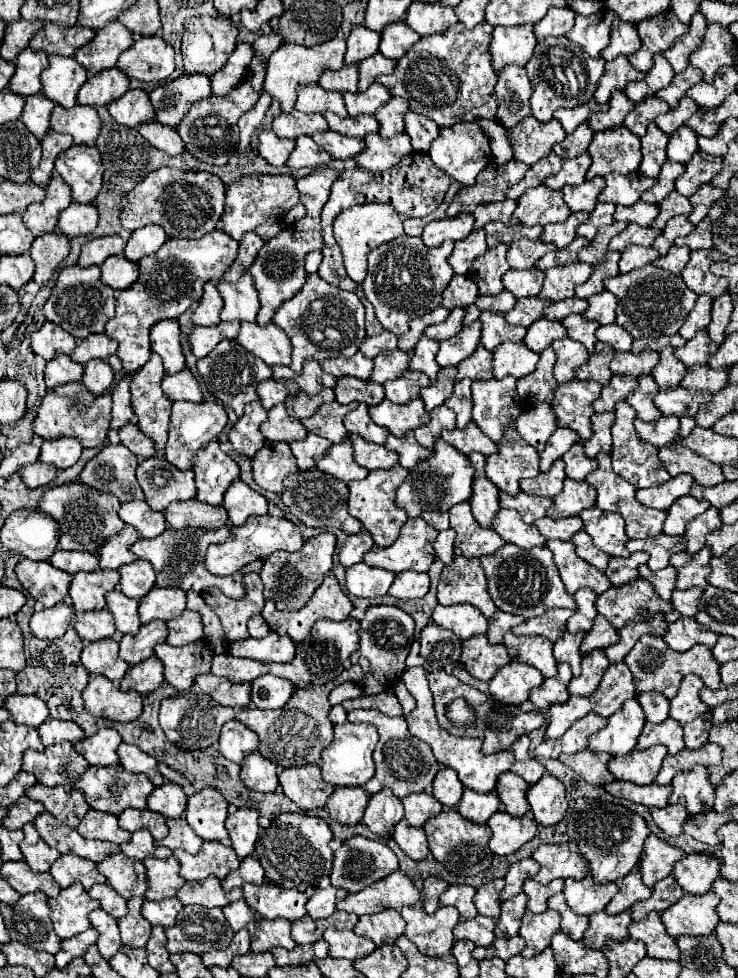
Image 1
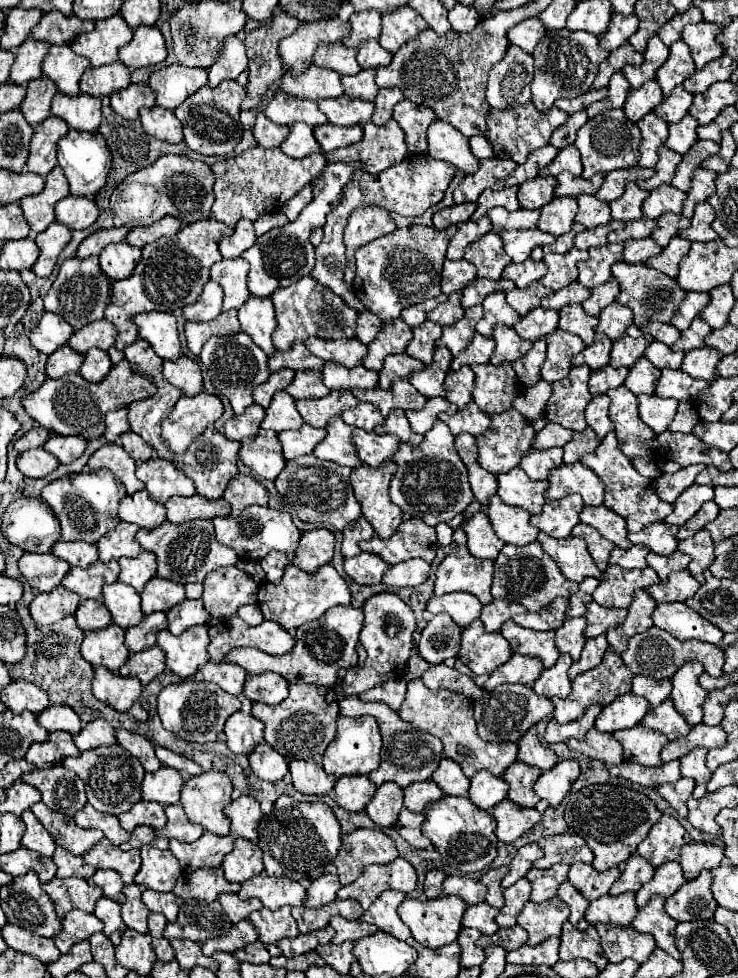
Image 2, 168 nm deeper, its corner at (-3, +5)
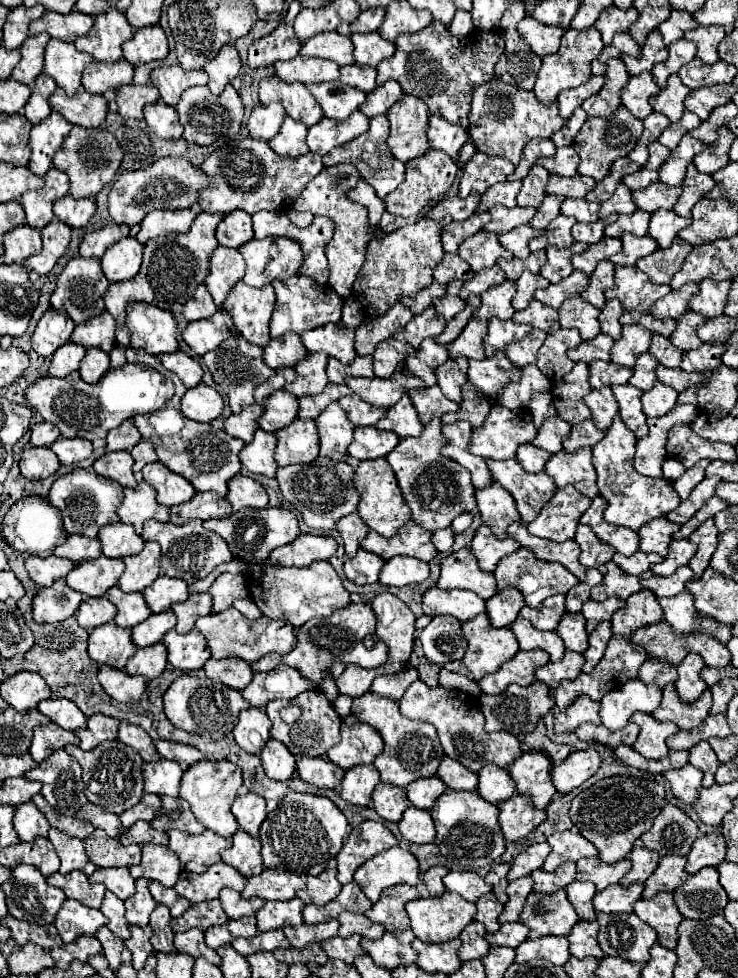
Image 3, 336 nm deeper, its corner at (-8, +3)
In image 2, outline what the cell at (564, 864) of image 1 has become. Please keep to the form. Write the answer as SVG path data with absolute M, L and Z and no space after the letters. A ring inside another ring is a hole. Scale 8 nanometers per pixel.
M562 833L562 835L552 835L544 837L538 841L542 847L542 857L534 863L536 869L548 869L554 863L566 863L572 865L577 861L591 864L594 854L588 845L576 835L576 833Z

